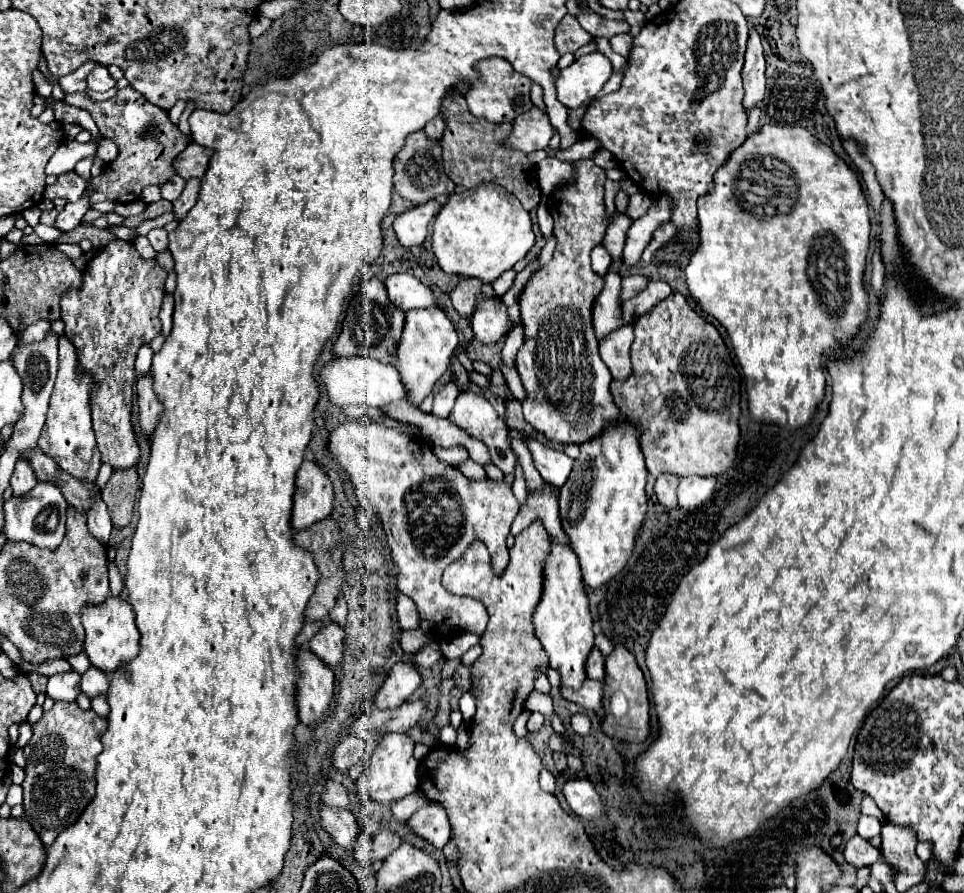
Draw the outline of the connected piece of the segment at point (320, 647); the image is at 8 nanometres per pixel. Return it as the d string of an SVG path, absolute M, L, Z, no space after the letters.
M329 621L325 627L321 627L313 639L309 641L311 651L329 667L337 665L343 657L343 639L345 639L345 631L343 627L335 625L333 621Z

